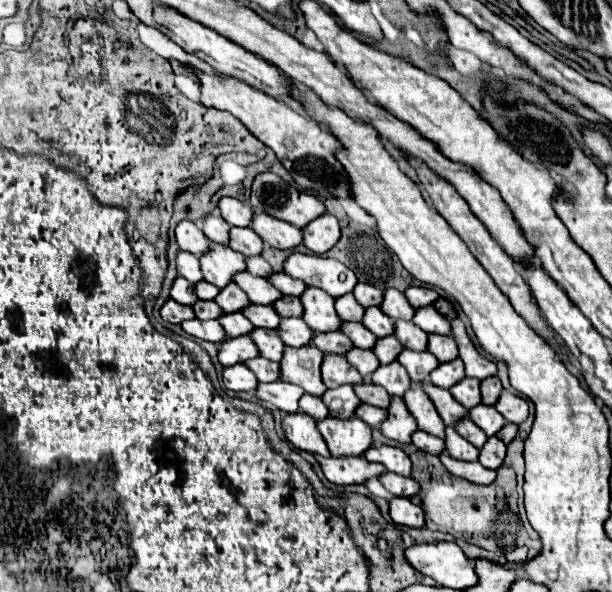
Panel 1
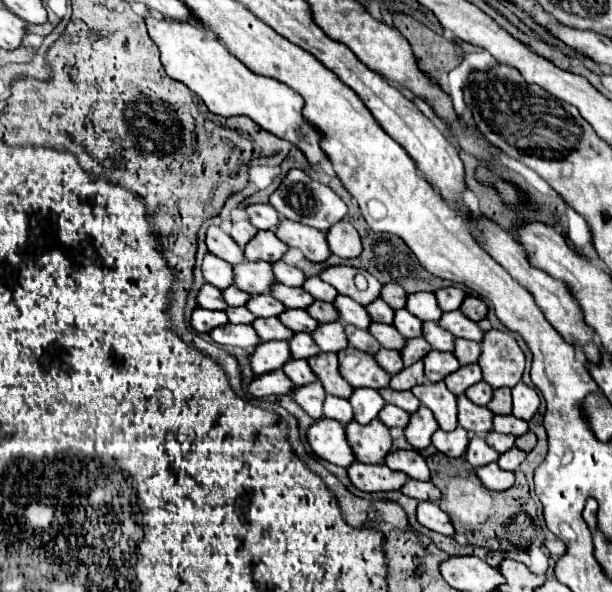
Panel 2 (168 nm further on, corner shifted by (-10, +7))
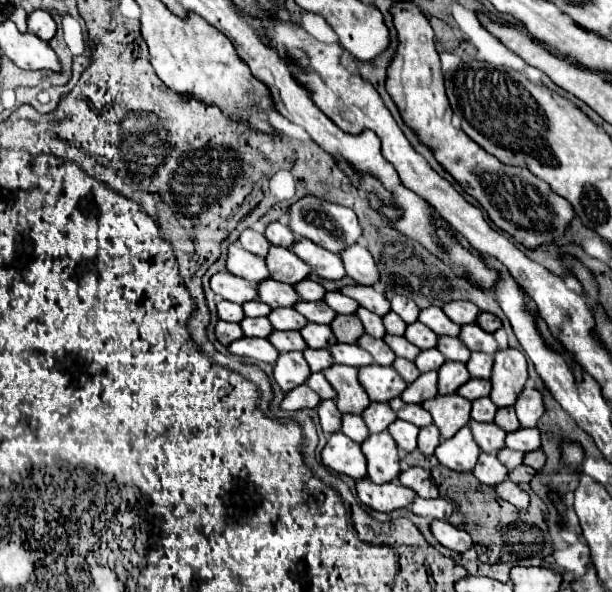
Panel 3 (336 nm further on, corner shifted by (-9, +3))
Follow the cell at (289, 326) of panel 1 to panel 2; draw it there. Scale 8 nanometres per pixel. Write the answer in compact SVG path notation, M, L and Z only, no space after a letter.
M324 323L320 325L314 333L312 333L316 345L324 351L324 353L340 353L342 349L348 349L348 341L346 341L346 333L344 333L344 325L342 323Z

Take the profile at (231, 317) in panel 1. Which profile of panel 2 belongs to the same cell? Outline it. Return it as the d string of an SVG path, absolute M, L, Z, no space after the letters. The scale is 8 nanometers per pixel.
M270 317L270 319L256 319L254 325L252 325L258 333L258 337L262 341L278 341L278 339L284 339L288 341L290 335L294 335L292 331L286 329L286 325L282 325L280 319L276 317Z

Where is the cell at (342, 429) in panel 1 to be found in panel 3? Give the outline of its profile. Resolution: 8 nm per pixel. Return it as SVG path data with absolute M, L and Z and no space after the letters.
M387 431L377 435L369 435L361 443L363 455L367 457L367 475L375 483L385 483L397 479L399 469L399 453L393 437Z

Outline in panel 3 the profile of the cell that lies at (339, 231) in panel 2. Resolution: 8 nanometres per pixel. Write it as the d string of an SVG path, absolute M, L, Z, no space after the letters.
M353 243L353 245L345 247L339 255L341 255L341 261L345 265L347 275L353 277L357 283L373 285L379 279L379 271L375 267L375 261L363 245Z

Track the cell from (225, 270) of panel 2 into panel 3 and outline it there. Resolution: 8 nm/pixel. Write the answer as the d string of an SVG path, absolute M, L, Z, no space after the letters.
M219 271L211 277L211 289L219 299L227 299L233 303L243 303L257 299L257 289L253 283L229 273L229 271Z

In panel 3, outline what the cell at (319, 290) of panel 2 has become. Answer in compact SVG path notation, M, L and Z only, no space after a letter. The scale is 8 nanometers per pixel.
M327 291L325 297L323 297L323 301L325 301L325 303L327 303L335 313L345 313L345 315L355 313L357 307L359 307L357 301L345 297L345 295L339 293L339 291Z

